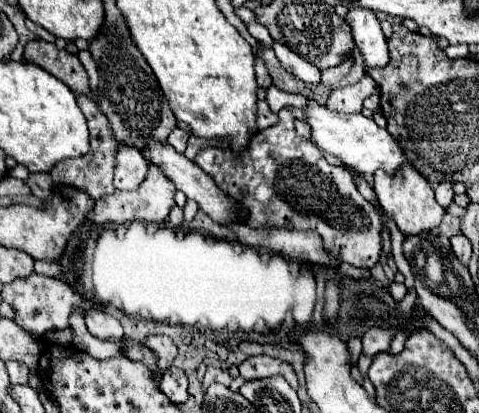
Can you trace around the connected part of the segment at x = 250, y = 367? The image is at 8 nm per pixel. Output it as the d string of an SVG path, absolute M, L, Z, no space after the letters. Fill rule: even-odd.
M255 355L255 357L249 357L245 359L243 363L237 365L239 367L239 373L243 379L251 381L251 379L261 379L261 377L273 377L273 375L283 375L289 385L293 389L299 387L299 381L297 381L297 375L293 371L293 367L281 359L275 359L275 357L269 357L269 355Z

